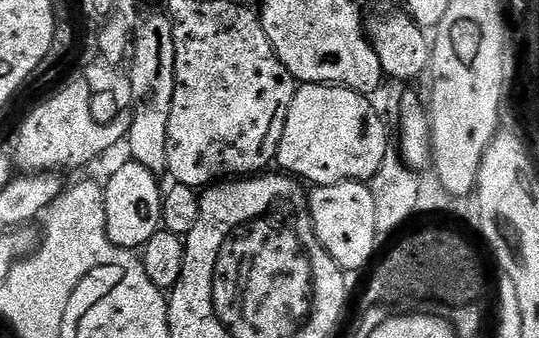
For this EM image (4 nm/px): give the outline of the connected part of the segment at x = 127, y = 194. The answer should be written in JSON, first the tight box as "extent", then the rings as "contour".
{"extent":[105,161,163,249],"contour":[[[126,161],[114,171],[110,180],[105,180],[106,228],[108,237],[118,247],[140,249],[162,227],[163,188],[158,188],[159,176],[144,169],[144,165]]]}

